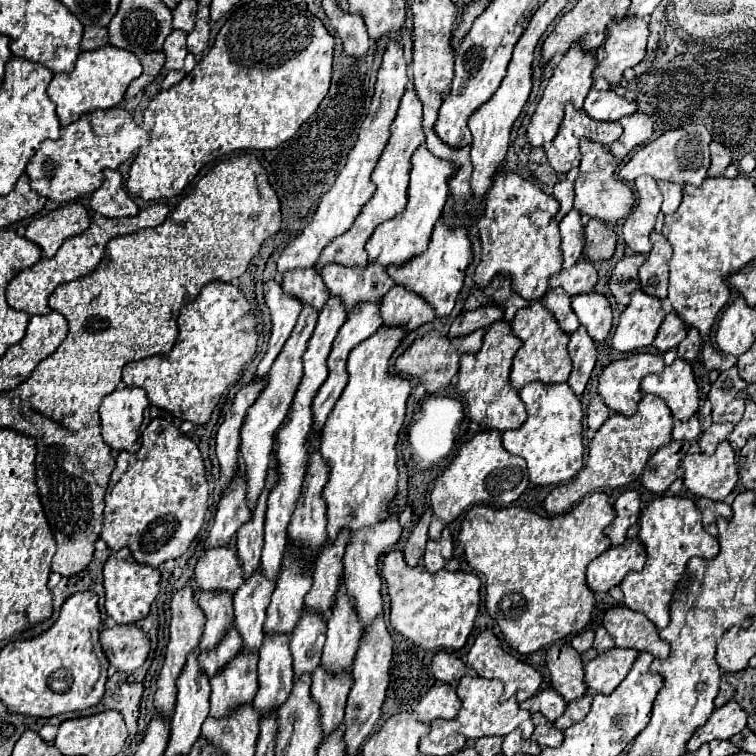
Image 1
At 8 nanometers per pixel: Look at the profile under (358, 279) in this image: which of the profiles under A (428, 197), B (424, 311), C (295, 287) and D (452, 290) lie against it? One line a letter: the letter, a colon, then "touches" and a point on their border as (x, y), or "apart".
A: touches (376, 262)
B: touches (387, 291)
C: touches (325, 283)
D: touches (389, 276)

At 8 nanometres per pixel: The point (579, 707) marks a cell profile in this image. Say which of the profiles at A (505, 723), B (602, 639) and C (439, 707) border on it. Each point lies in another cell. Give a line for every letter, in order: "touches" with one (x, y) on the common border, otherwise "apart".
A: apart
B: apart
C: apart

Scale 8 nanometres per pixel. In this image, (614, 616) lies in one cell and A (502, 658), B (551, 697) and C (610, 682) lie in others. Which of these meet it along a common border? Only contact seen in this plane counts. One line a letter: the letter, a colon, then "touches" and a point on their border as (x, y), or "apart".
A: apart
B: apart
C: touches (627, 647)

